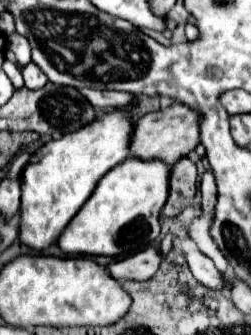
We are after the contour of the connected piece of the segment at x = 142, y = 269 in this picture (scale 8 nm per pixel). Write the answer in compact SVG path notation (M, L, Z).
M149 246L137 254L131 254L123 260L115 260L107 264L107 272L109 276L113 276L117 282L125 282L125 280L147 280L149 276L153 276L159 268L161 262L161 254L157 250L157 246Z

